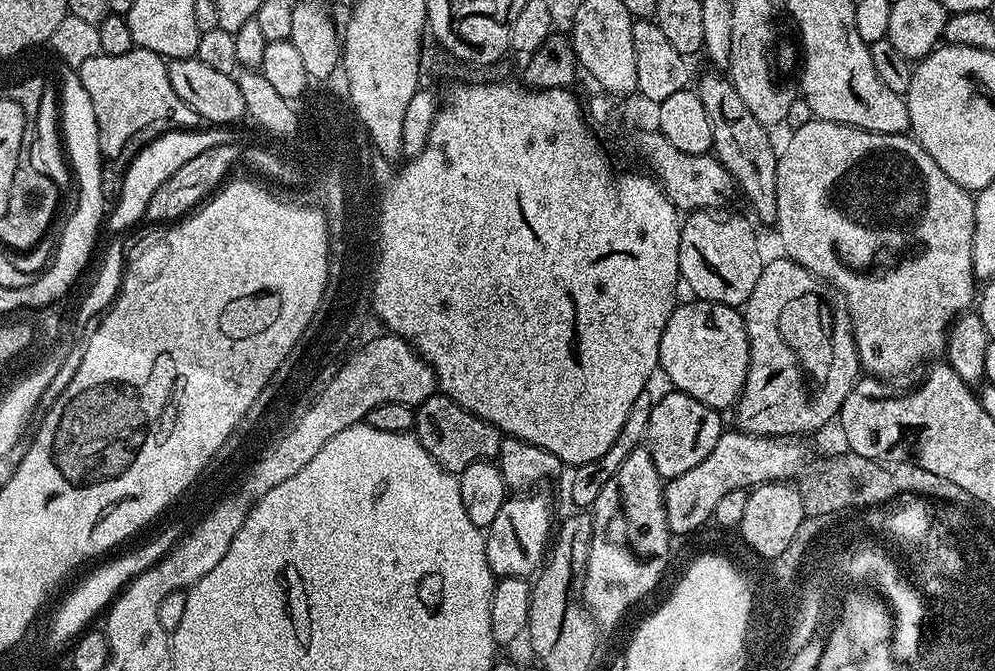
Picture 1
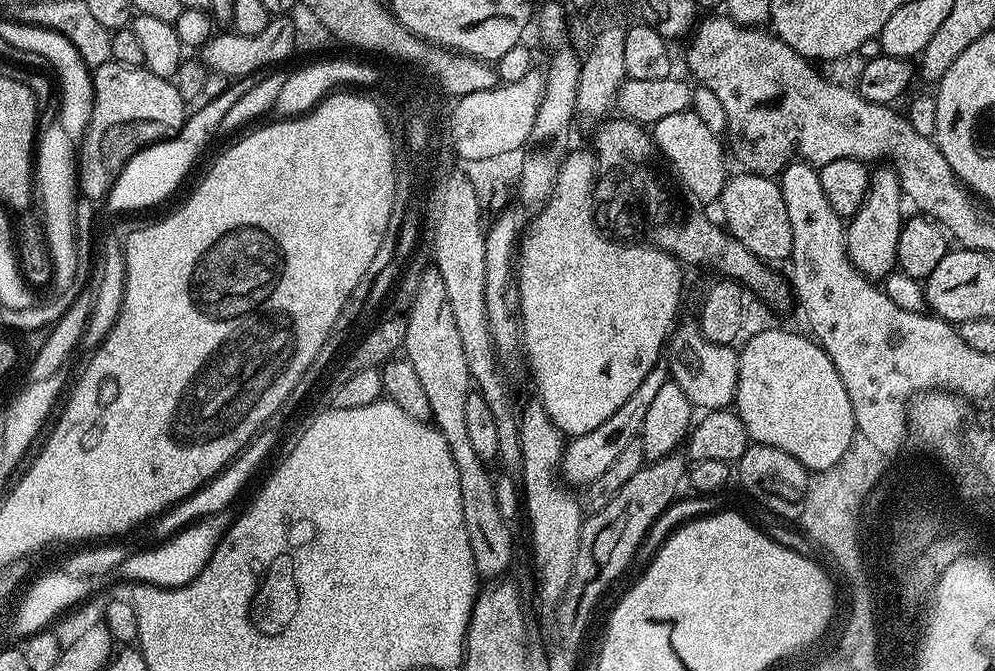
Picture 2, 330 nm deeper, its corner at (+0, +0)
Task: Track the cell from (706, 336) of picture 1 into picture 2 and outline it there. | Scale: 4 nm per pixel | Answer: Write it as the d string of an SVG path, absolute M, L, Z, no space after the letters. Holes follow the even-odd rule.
M768 328L743 341L744 349L738 352L734 411L742 418L751 443L786 450L809 473L824 474L848 453L858 433L850 394L842 386L834 362L815 339L804 336Z

